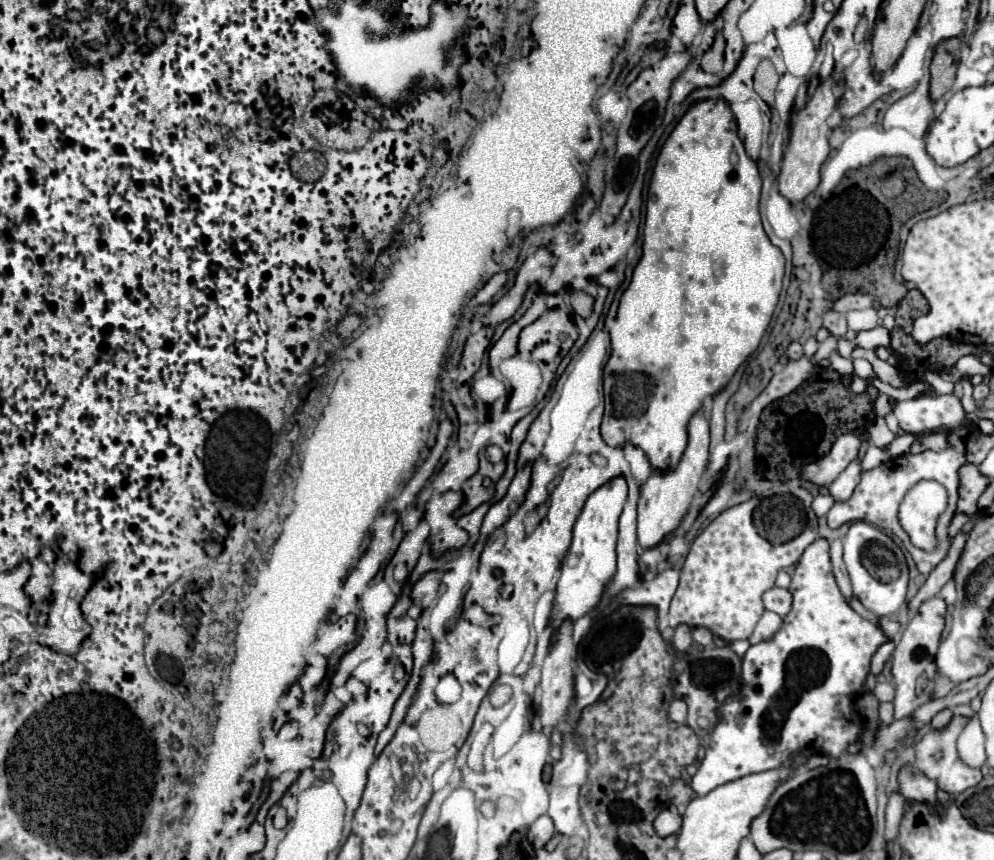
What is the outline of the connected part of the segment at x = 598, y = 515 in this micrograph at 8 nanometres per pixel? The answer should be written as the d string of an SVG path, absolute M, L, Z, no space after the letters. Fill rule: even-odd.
M616 476L596 492L592 492L574 524L572 546L562 564L562 576L556 588L554 608L552 608L552 626L558 628L566 618L578 620L588 614L600 600L604 586L612 580L616 572L616 534L618 518L622 514L624 502L628 496L628 484L624 476Z

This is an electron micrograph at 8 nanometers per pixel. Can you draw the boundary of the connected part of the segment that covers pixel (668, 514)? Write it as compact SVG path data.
M700 408L688 424L688 446L674 470L652 470L648 480L640 488L638 500L638 542L642 548L656 546L668 532L676 530L676 526L686 516L690 502L698 490L698 482L704 474L708 462L708 444L710 444L710 424L704 418L704 410Z

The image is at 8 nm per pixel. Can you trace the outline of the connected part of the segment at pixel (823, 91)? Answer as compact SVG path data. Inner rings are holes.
M830 76L824 82L820 82L820 86L810 96L806 106L798 112L798 120L796 120L796 124L792 128L792 138L790 138L788 150L786 150L784 158L782 158L782 168L780 168L780 176L778 176L778 190L790 202L804 200L808 194L812 194L816 190L816 186L820 182L820 166L824 164L824 160L830 154L828 116L836 108L836 96L834 96L834 90L832 90L834 84L836 84L834 76Z

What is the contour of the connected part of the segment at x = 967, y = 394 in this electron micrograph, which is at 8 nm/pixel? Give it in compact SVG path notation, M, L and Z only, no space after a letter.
M964 378L962 380L962 386L964 386L964 396L962 396L962 406L966 412L974 412L976 410L976 404L974 404L974 398L972 398L972 384Z

